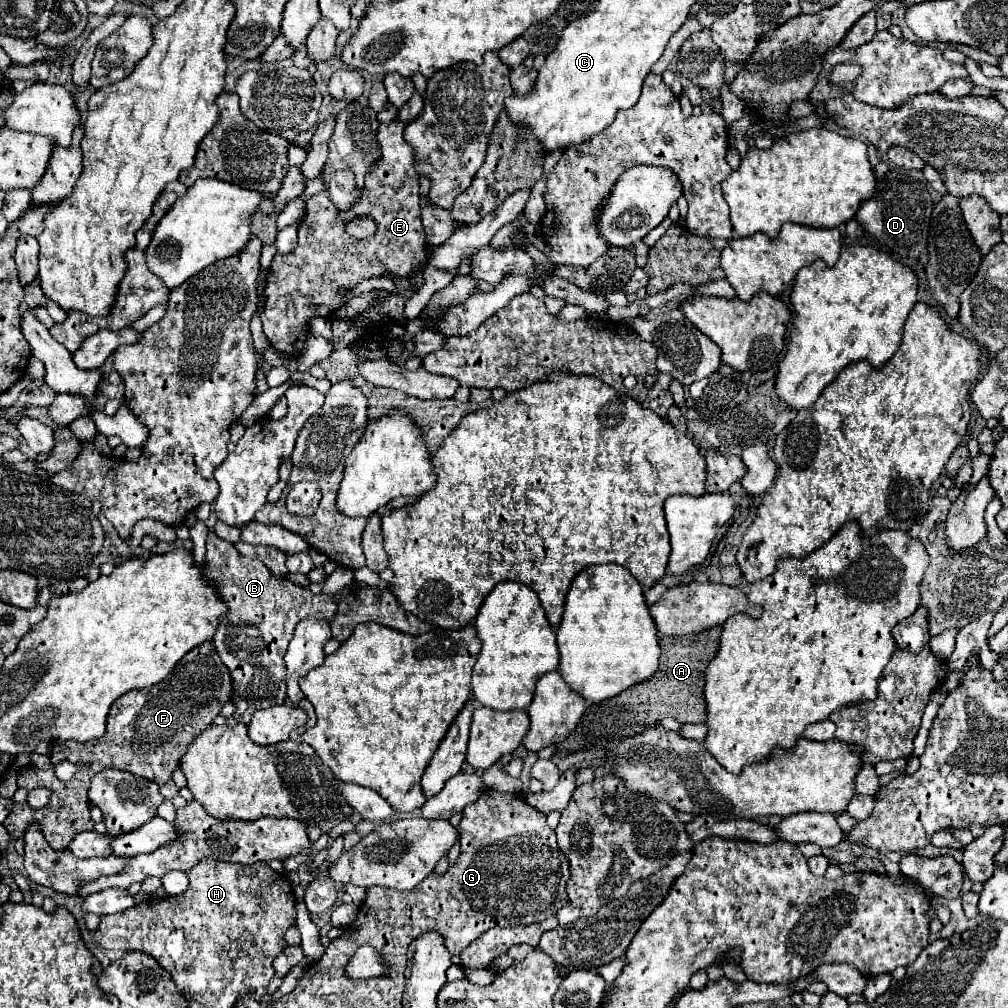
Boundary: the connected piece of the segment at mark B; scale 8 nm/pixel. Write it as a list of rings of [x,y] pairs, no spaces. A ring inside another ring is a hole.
[[[210,531],[206,541],[204,577],[218,589],[220,599],[228,605],[228,613],[220,617],[212,641],[222,663],[232,675],[234,717],[238,723],[248,725],[254,711],[286,701],[284,653],[294,635],[296,623],[312,615],[314,619],[330,621],[336,613],[334,595],[352,585],[354,573],[352,569],[338,565],[334,573],[326,577],[322,593],[312,595],[308,587],[298,587],[286,577],[274,577],[258,559],[238,555],[232,543],[218,539],[216,533]]]

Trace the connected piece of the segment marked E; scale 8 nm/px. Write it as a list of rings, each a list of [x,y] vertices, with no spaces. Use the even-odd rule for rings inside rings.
[[[392,121],[388,125],[380,125],[378,129],[378,143],[382,157],[372,171],[366,175],[366,185],[362,191],[360,201],[350,211],[338,211],[334,203],[328,199],[326,191],[316,193],[306,201],[306,215],[298,227],[298,247],[288,253],[276,253],[272,259],[270,271],[266,275],[266,293],[270,293],[270,299],[266,299],[264,313],[260,315],[264,333],[272,347],[284,355],[296,357],[300,349],[304,349],[304,343],[310,333],[310,319],[312,317],[332,317],[334,311],[338,311],[344,301],[342,293],[352,291],[360,281],[364,279],[378,279],[378,277],[404,277],[408,279],[412,273],[420,271],[428,263],[428,247],[426,237],[422,229],[422,217],[420,217],[420,195],[418,195],[418,173],[414,171],[414,151],[408,143],[404,143],[402,137],[404,123]],[[354,217],[372,217],[376,221],[376,233],[368,239],[356,239],[344,231],[344,225]]]

